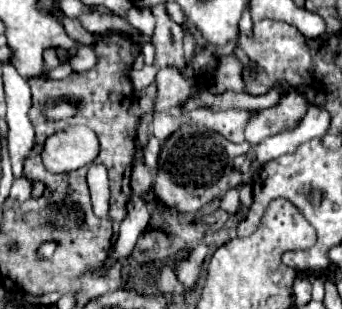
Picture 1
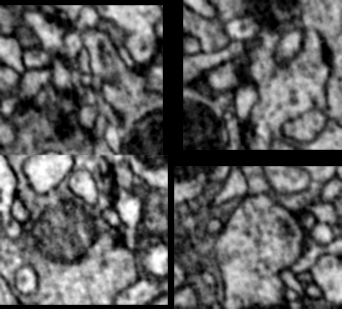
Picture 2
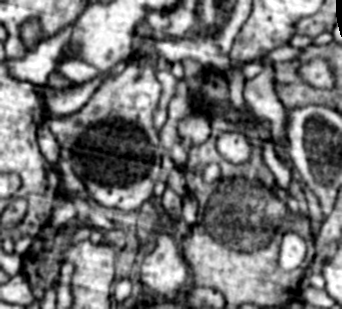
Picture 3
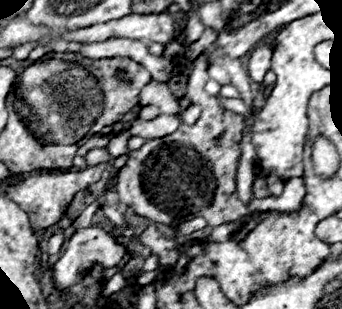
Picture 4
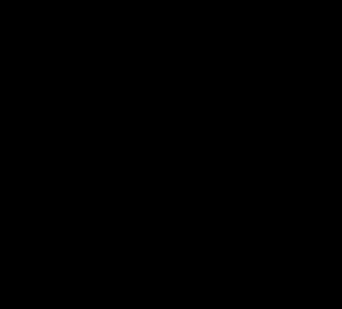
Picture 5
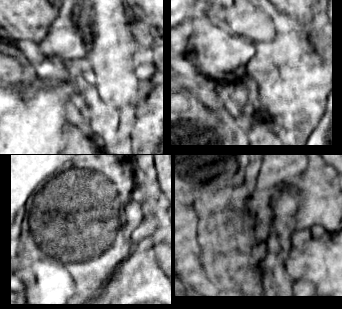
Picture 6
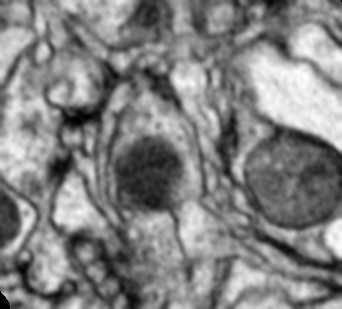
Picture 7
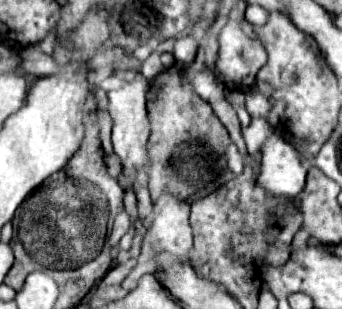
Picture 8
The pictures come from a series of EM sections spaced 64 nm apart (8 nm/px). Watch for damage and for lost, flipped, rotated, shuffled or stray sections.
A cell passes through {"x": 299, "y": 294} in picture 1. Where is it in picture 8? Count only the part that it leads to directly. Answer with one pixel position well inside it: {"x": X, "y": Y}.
{"x": 329, "y": 274}

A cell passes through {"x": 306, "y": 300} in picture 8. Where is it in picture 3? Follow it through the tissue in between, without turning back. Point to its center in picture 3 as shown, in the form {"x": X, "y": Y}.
{"x": 17, "y": 288}

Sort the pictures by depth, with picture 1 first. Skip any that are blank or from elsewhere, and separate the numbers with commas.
1, 2, 3, 4, 6, 7, 8

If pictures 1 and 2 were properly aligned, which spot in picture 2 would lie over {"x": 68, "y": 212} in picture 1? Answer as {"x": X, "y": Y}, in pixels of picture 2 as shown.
{"x": 66, "y": 226}

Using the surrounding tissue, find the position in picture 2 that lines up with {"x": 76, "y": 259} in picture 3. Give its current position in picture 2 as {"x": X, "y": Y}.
{"x": 243, "y": 239}

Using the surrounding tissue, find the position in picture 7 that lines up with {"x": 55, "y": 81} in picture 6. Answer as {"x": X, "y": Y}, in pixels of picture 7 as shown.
{"x": 244, "y": 49}

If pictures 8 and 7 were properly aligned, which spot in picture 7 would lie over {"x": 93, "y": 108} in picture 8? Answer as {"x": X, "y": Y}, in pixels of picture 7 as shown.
{"x": 227, "y": 83}

